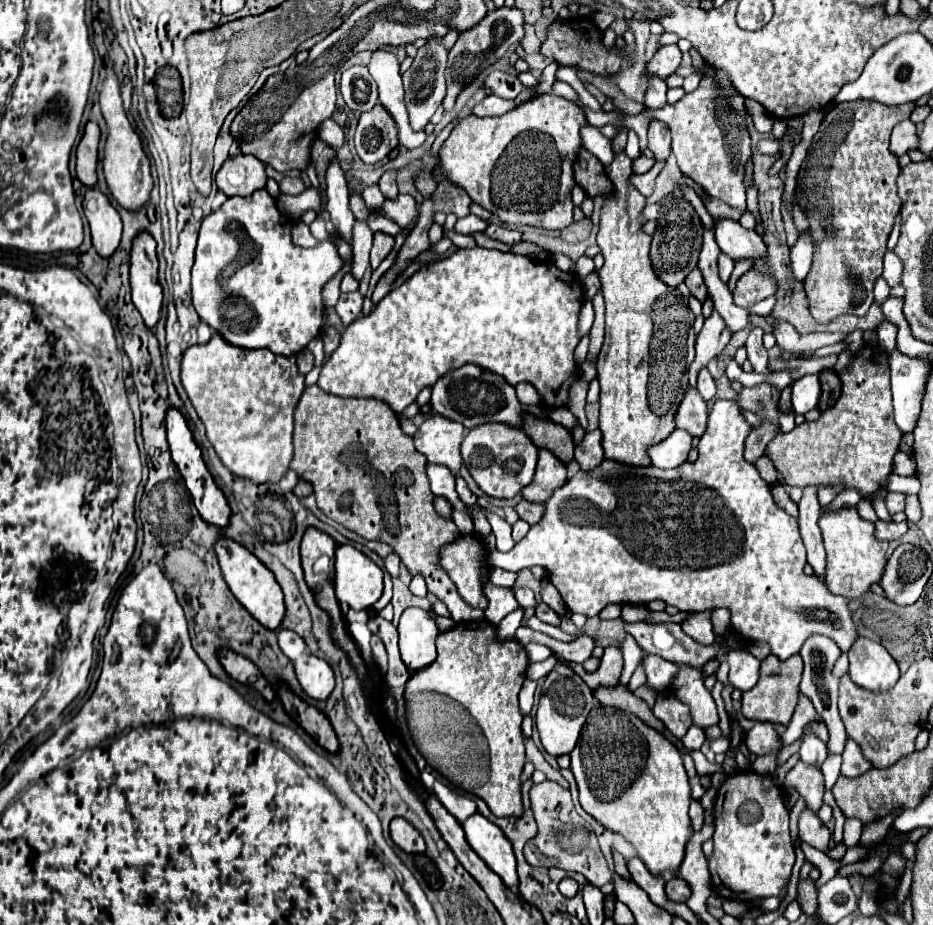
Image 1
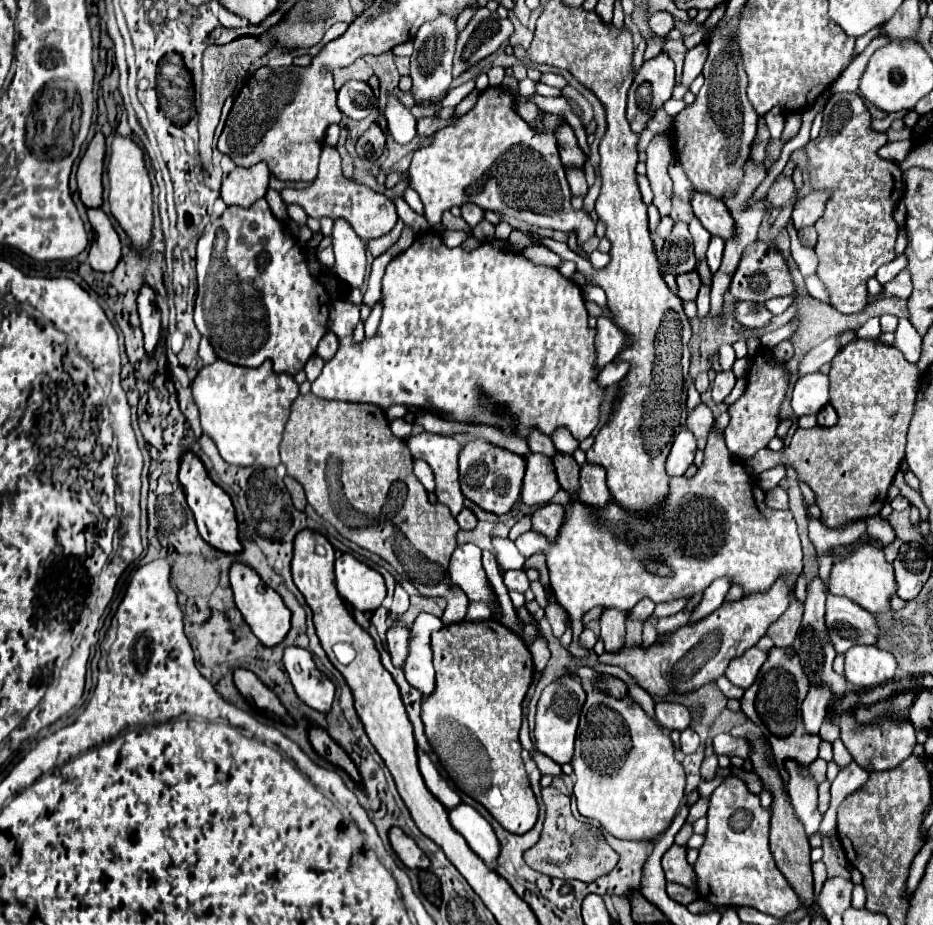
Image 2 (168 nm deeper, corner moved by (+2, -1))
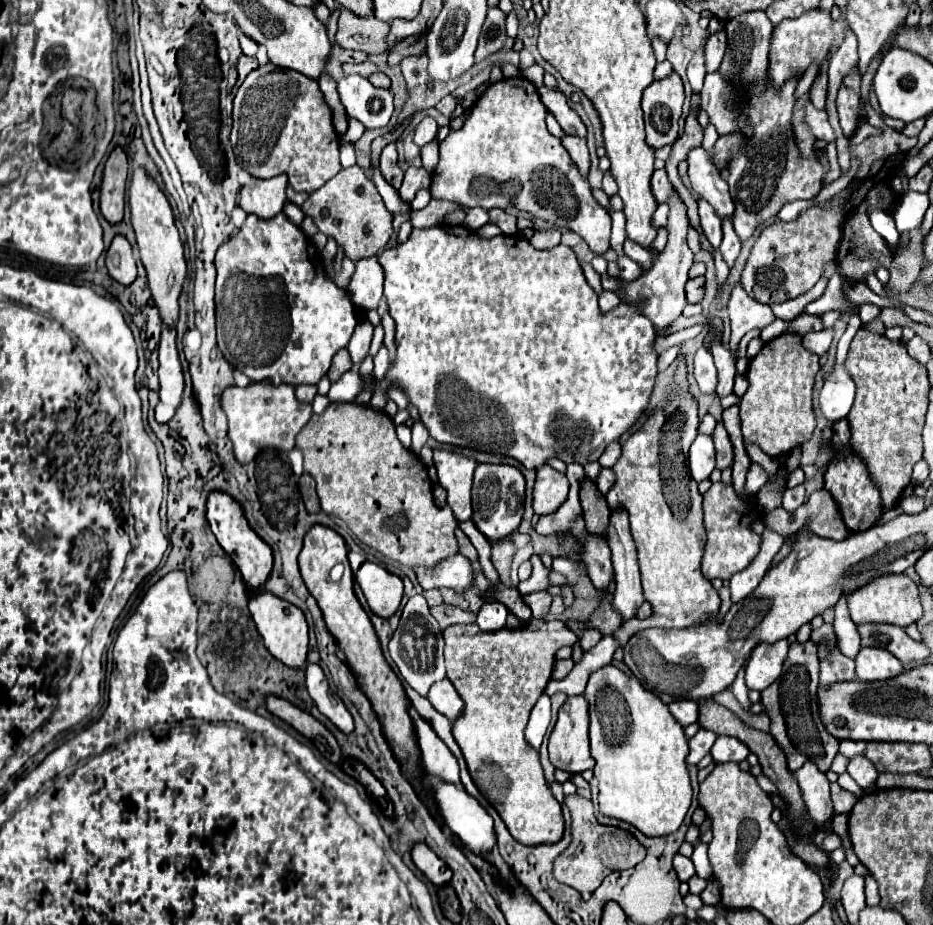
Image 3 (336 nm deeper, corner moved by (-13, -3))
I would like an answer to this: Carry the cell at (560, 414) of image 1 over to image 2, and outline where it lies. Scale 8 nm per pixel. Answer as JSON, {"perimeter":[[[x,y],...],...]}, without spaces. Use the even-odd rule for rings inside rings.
{"perimeter":[[[560,428],[560,430],[556,430],[556,432],[552,434],[552,442],[556,444],[556,450],[558,450],[558,452],[568,454],[568,456],[572,456],[574,450],[578,448],[578,440],[574,440],[572,434],[570,434],[568,430],[564,430],[564,428]]]}

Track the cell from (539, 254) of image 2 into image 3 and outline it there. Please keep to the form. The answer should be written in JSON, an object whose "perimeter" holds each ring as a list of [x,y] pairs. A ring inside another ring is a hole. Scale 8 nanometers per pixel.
{"perimeter":[[[677,190],[671,192],[669,200],[669,220],[667,220],[667,230],[669,230],[669,242],[665,250],[659,254],[659,258],[653,262],[651,270],[641,274],[633,282],[623,282],[619,280],[619,288],[623,292],[623,302],[631,304],[639,314],[649,318],[655,328],[665,328],[669,326],[685,308],[685,282],[687,282],[687,272],[693,264],[693,252],[687,246],[687,230],[689,230],[689,218],[687,218],[687,208],[677,194]]]}

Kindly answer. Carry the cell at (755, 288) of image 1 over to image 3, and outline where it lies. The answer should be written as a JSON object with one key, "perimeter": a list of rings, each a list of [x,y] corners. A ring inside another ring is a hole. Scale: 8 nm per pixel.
{"perimeter":[[[811,208],[795,222],[777,220],[773,226],[767,226],[757,238],[741,274],[743,290],[763,304],[779,304],[811,290],[821,278],[821,266],[835,260],[843,218],[841,212],[821,212],[819,208]]]}

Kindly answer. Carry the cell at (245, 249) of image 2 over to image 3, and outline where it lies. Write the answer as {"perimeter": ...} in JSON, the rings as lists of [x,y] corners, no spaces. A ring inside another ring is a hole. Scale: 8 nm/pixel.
{"perimeter":[[[283,212],[269,220],[249,214],[239,232],[219,246],[215,266],[217,344],[223,356],[255,382],[271,378],[275,384],[317,384],[327,374],[333,354],[347,346],[357,318],[349,294],[327,278],[323,258],[305,232]]]}

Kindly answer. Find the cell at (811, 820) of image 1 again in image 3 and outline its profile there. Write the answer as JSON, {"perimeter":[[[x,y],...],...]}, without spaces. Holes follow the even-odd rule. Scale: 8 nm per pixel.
{"perimeter":[[[805,762],[795,772],[795,778],[803,790],[803,800],[807,804],[811,818],[819,826],[823,826],[833,816],[833,804],[831,804],[827,776],[815,766],[815,762]]]}

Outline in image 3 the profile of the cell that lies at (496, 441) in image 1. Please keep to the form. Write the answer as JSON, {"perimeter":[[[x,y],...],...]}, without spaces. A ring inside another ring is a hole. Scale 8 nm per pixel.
{"perimeter":[[[477,464],[473,480],[473,522],[475,526],[491,540],[507,538],[515,532],[523,518],[523,500],[525,500],[525,478],[511,464]]]}

